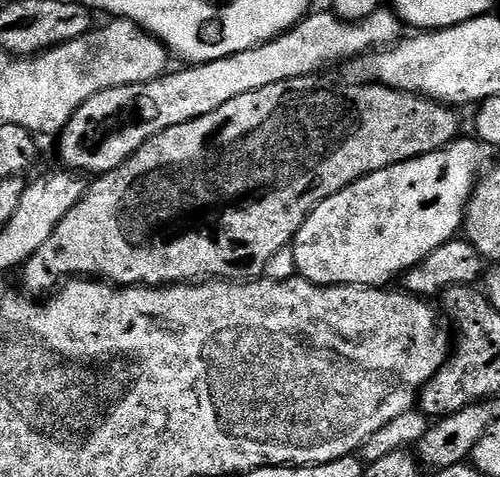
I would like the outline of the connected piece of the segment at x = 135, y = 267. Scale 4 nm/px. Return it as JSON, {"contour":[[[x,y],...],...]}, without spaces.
{"contour":[[[325,76],[296,77],[283,83],[271,83],[271,87],[259,87],[259,91],[247,91],[247,95],[231,99],[231,103],[223,103],[223,107],[219,107],[219,111],[211,111],[211,115],[167,127],[167,131],[155,135],[155,139],[147,139],[147,143],[143,143],[143,147],[139,147],[139,151],[135,151],[131,159],[115,167],[115,171],[102,173],[90,180],[83,199],[79,199],[79,203],[75,203],[75,207],[71,207],[71,211],[67,211],[67,215],[59,219],[59,227],[51,231],[51,239],[47,239],[47,243],[43,243],[43,247],[39,247],[39,251],[35,251],[35,255],[31,255],[31,259],[20,266],[19,274],[21,273],[21,281],[25,284],[24,292],[34,299],[41,299],[52,294],[66,279],[104,279],[118,287],[164,287],[214,279],[247,281],[260,278],[273,256],[281,249],[292,246],[293,238],[297,236],[311,211],[319,207],[319,203],[331,199],[331,195],[351,187],[356,181],[375,171],[383,171],[387,167],[395,167],[395,163],[439,151],[444,145],[458,140],[460,133],[457,132],[461,129],[461,121],[457,118],[456,108],[420,93],[393,89],[390,85],[362,83],[356,79],[332,81]]]}

